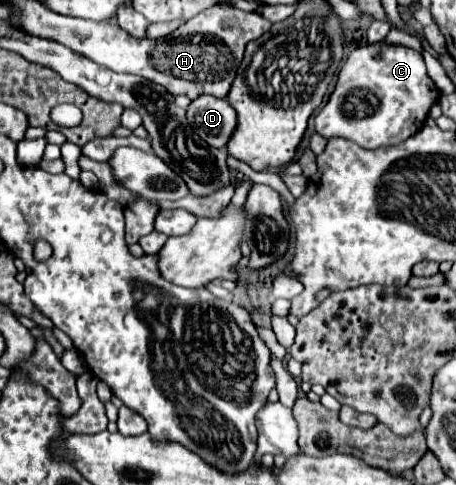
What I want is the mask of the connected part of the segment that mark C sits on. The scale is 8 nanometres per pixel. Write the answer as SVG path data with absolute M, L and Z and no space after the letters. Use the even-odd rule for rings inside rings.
M386 42L364 44L346 58L334 92L316 114L314 126L324 138L340 136L362 148L392 146L404 142L424 126L438 98L440 90L428 76L426 62L418 50ZM370 96L376 96L378 104Z

